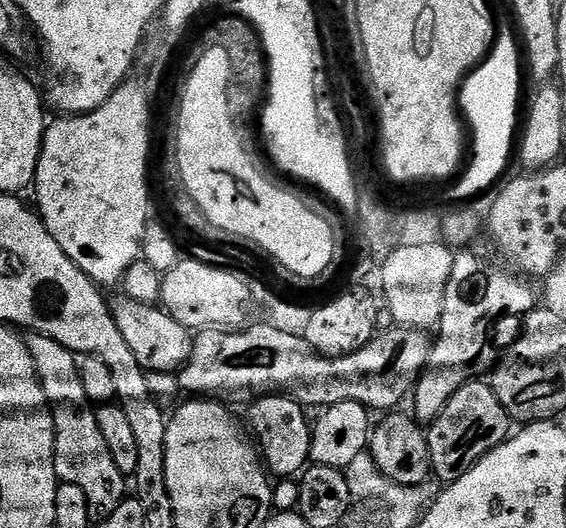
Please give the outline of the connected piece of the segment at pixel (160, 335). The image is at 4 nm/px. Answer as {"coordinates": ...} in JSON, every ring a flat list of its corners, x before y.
{"coordinates":[[123,296,117,298,117,302,111,303,111,308,114,320,118,324,118,332,126,336,126,344,134,351,138,364,142,364,145,372,171,374,185,366,192,351,193,331,178,324,178,320,171,318,167,310,159,305,142,304,138,300,130,300]]}

